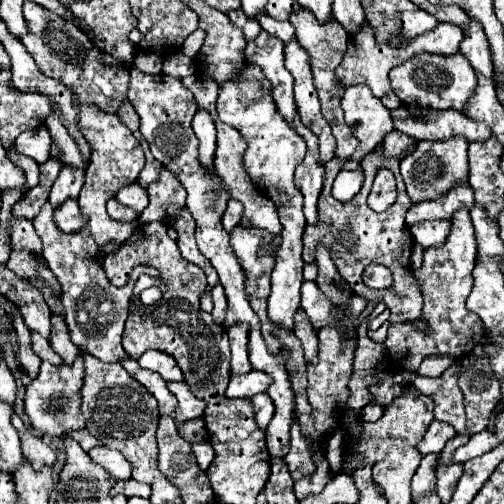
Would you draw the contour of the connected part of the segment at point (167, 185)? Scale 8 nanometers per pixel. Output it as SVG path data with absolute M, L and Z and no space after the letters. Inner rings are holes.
M163 168L161 178L147 188L149 192L149 206L139 214L137 224L149 224L149 222L165 222L171 226L171 220L175 220L175 212L179 212L181 206L185 206L185 192L179 180L171 172Z

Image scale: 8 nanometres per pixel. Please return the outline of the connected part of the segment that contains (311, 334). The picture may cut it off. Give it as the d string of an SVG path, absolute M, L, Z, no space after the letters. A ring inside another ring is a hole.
M303 308L297 310L293 320L295 320L295 332L293 334L299 338L299 342L305 350L305 360L315 364L315 360L317 360L317 332L313 330L311 320L307 320Z

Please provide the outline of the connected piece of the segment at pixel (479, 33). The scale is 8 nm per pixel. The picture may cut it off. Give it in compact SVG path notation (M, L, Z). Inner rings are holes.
M471 20L471 24L467 26L467 32L463 34L465 34L465 40L461 46L461 54L469 60L469 64L477 74L483 74L485 78L493 78L491 50L487 48L487 38L483 36L483 28L479 28L475 20Z

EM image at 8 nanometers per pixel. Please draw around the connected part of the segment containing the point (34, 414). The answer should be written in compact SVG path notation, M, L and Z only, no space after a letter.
M79 356L73 366L61 364L53 366L43 362L39 376L27 384L25 392L25 412L39 434L65 436L69 430L85 428L85 418L81 414L81 386L83 386L83 358Z

